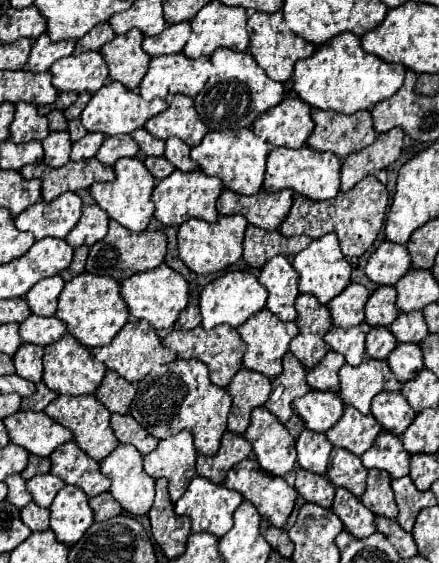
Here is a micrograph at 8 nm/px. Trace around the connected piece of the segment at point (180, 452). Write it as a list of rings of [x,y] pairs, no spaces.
[[[182,430],[160,440],[156,450],[144,456],[144,470],[154,478],[168,478],[168,494],[170,500],[176,502],[196,476],[196,448],[192,444],[192,434]]]

